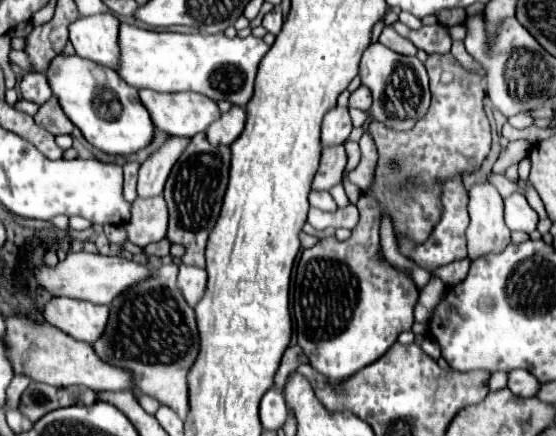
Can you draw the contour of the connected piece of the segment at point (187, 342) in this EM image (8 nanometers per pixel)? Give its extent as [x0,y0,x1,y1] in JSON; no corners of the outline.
[93,262,199,420]

